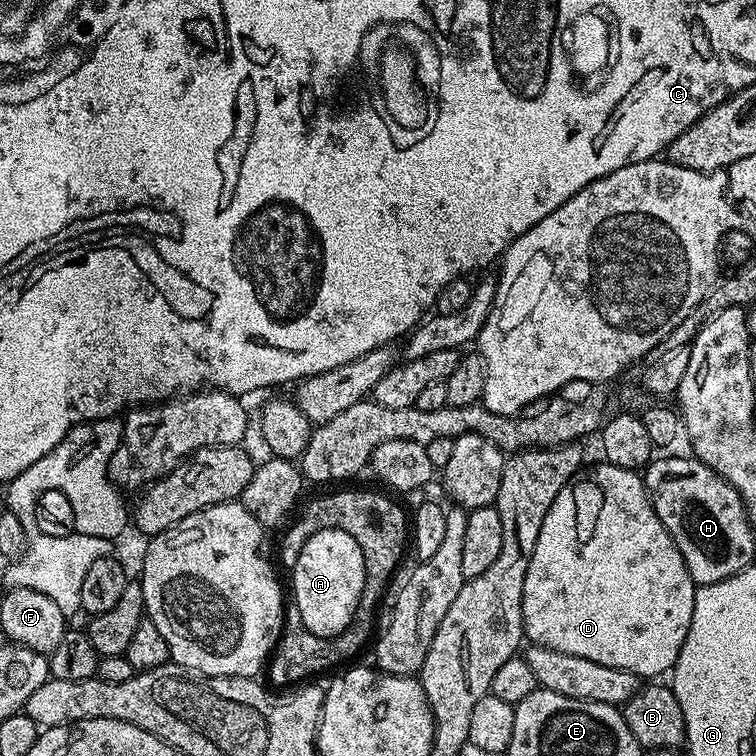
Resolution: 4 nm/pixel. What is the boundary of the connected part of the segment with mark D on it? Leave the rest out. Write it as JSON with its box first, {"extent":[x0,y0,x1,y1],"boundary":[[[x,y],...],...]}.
{"extent":[522,462,698,678],"boundary":[[[599,462],[593,468],[585,467],[573,476],[572,481],[554,498],[554,506],[546,514],[542,522],[542,531],[538,534],[538,542],[534,542],[534,554],[530,558],[530,570],[526,570],[524,597],[522,598],[522,618],[524,634],[532,644],[541,644],[544,648],[558,650],[562,654],[578,654],[578,658],[590,658],[590,662],[602,662],[602,666],[621,668],[638,678],[660,678],[671,673],[676,664],[678,654],[682,650],[682,642],[686,642],[686,634],[690,630],[690,618],[694,618],[694,598],[698,585],[690,578],[690,570],[686,570],[686,562],[666,526],[662,526],[662,518],[658,518],[648,498],[648,490],[639,471],[630,468],[619,468],[607,462]]]}

